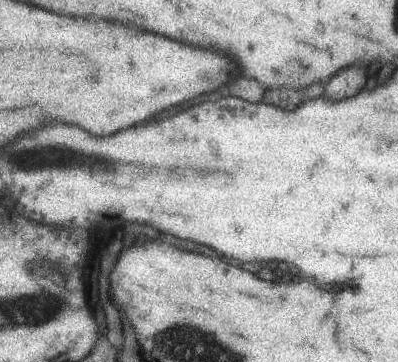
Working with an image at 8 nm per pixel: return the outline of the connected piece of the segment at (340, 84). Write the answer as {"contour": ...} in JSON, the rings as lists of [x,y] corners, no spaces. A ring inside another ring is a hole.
{"contour":[[[353,64],[353,66],[343,68],[329,80],[325,94],[329,94],[329,98],[337,98],[337,100],[359,94],[361,88],[367,86],[367,70],[369,70],[367,64]]]}

